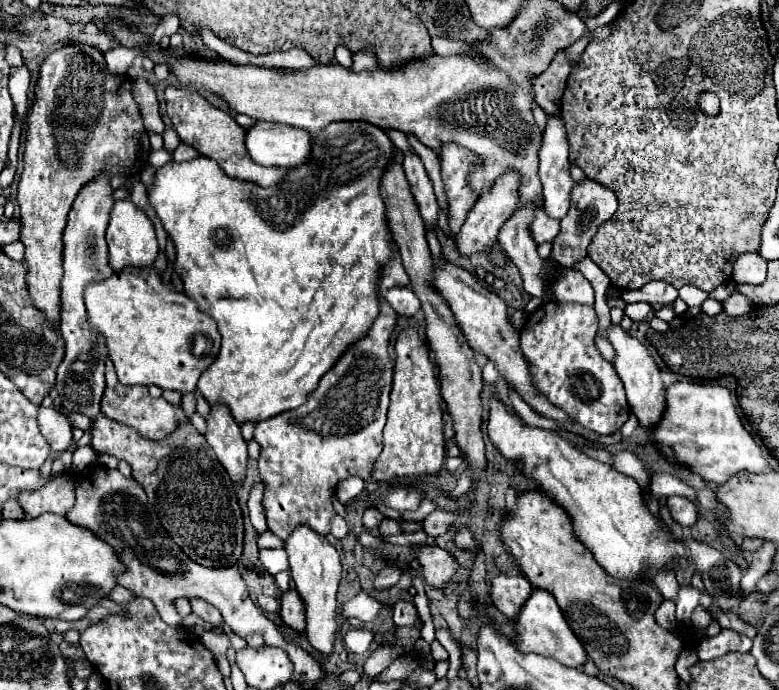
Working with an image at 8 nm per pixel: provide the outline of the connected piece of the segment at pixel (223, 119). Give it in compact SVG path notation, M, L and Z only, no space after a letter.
M166 87L166 103L168 103L168 117L180 135L182 143L194 147L200 155L214 159L230 177L252 181L256 185L276 185L288 175L288 167L260 167L252 157L248 155L246 143L244 143L244 129L234 121L234 117L212 103L208 103L204 97L200 97L196 91L190 91L186 87Z

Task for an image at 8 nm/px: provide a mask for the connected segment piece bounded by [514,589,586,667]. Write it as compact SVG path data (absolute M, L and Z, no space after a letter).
M536 589L530 595L530 599L524 603L524 607L516 619L516 637L514 639L516 639L516 645L520 647L520 651L528 651L528 653L532 651L532 653L540 653L544 657L552 657L568 667L580 667L586 661L586 651L584 651L582 643L576 639L570 625L566 623L564 613L560 611L554 595L544 589Z

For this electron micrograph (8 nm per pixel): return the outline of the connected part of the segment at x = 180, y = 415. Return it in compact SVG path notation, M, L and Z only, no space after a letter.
M110 359L106 361L106 391L104 391L104 397L102 397L102 413L108 419L114 419L118 423L124 423L124 425L132 427L134 431L138 431L146 439L164 439L172 431L176 431L176 427L180 423L188 421L186 413L180 405L172 405L164 397L160 397L160 399L150 397L146 387L122 385L116 377L116 371L114 371L114 365L112 365Z

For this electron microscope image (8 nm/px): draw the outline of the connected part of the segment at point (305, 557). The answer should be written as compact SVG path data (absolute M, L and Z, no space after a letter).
M296 527L292 535L286 539L286 553L290 561L290 575L296 583L296 591L304 599L306 605L306 631L314 649L322 655L330 655L334 651L334 635L336 627L344 623L344 619L336 617L336 591L340 581L340 559L336 547L324 535L316 535L310 527Z

